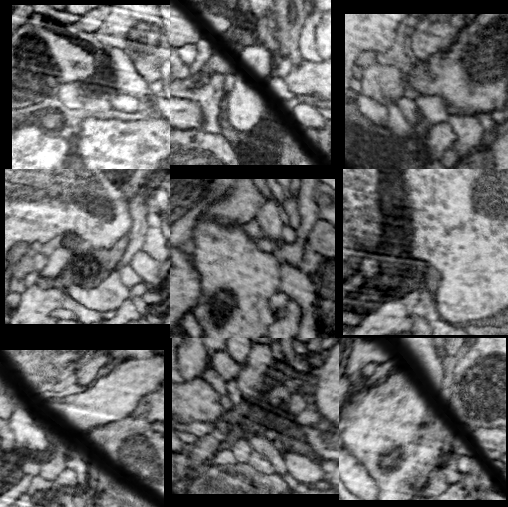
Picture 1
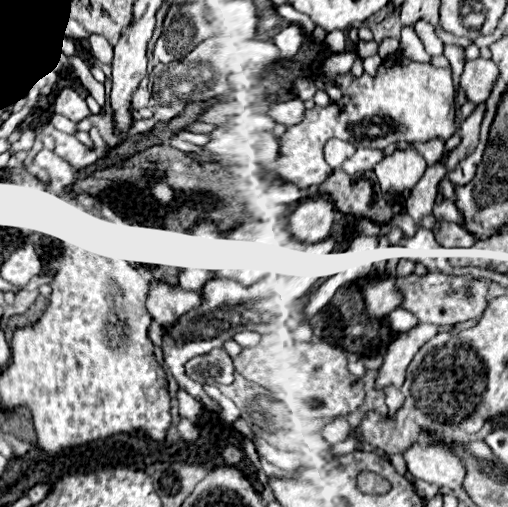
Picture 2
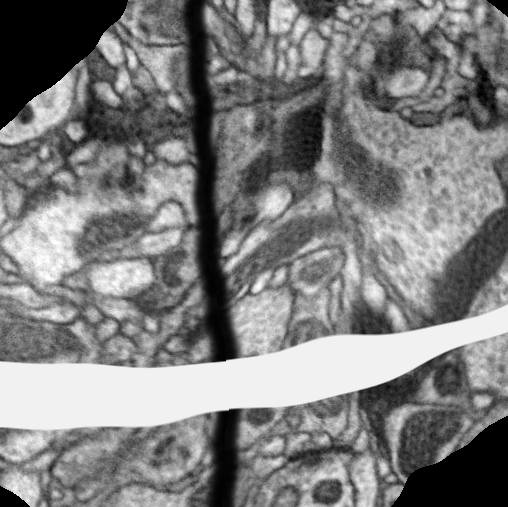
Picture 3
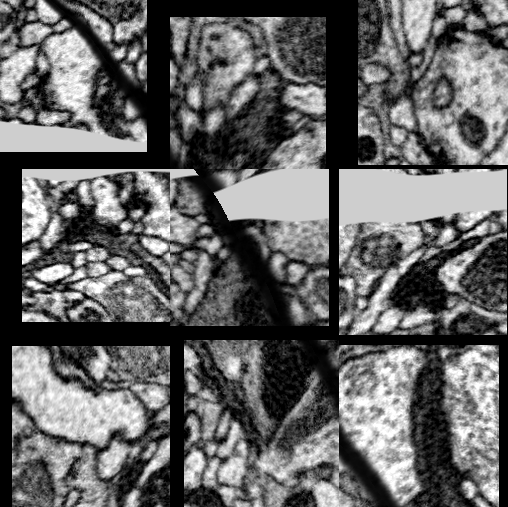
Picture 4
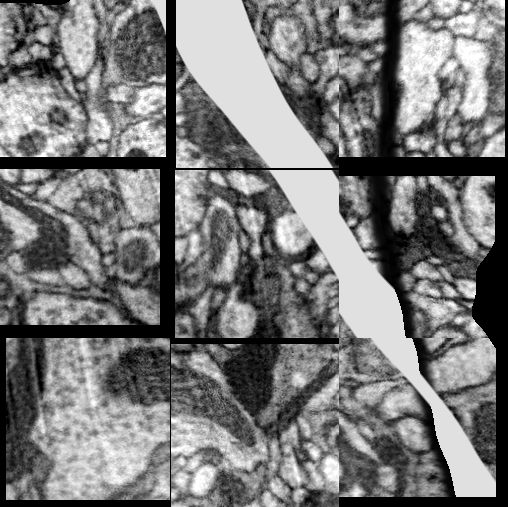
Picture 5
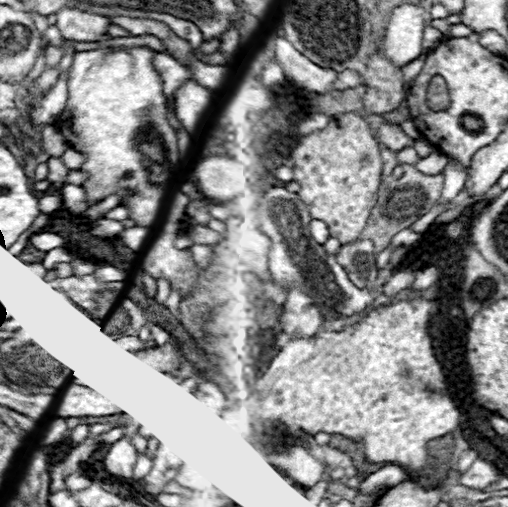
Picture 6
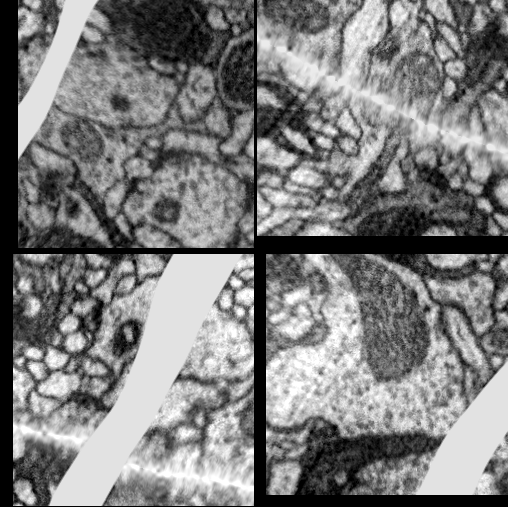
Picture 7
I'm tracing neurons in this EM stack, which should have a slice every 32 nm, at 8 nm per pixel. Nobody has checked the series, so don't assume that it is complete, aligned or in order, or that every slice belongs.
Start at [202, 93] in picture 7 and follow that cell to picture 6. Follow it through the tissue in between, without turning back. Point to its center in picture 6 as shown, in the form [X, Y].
[302, 75]

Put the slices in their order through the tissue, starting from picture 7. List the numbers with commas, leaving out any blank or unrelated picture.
7, 1, 5, 4, 3, 2, 6

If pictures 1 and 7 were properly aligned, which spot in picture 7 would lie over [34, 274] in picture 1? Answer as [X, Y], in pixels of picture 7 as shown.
[283, 315]

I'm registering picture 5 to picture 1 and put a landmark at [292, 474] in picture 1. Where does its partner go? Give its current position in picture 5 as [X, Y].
[462, 295]

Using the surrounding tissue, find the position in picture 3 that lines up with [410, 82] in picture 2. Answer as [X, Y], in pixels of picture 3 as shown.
[43, 219]

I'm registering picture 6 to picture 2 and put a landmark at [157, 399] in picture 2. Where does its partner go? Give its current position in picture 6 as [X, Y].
[399, 312]

